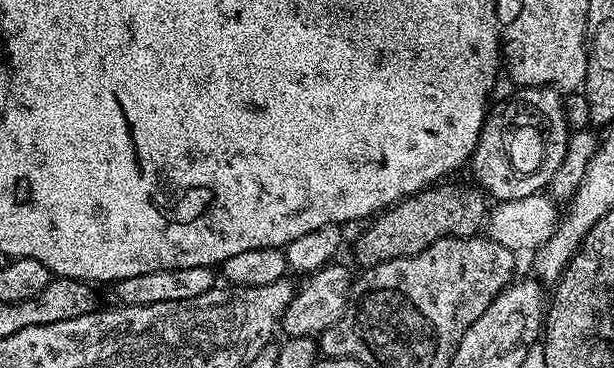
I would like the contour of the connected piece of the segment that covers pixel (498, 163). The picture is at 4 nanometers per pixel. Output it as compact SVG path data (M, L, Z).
M519 88L508 100L501 101L496 108L494 105L488 111L487 120L483 123L479 141L469 161L469 169L475 175L474 183L492 201L526 198L542 193L550 185L553 174L557 174L557 168L561 162L565 162L568 143L569 129L559 89Z

